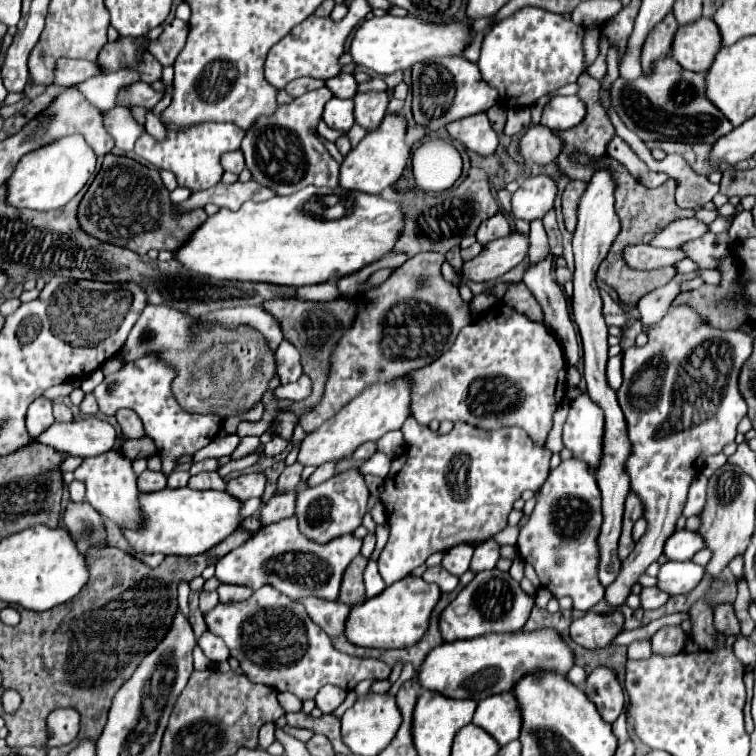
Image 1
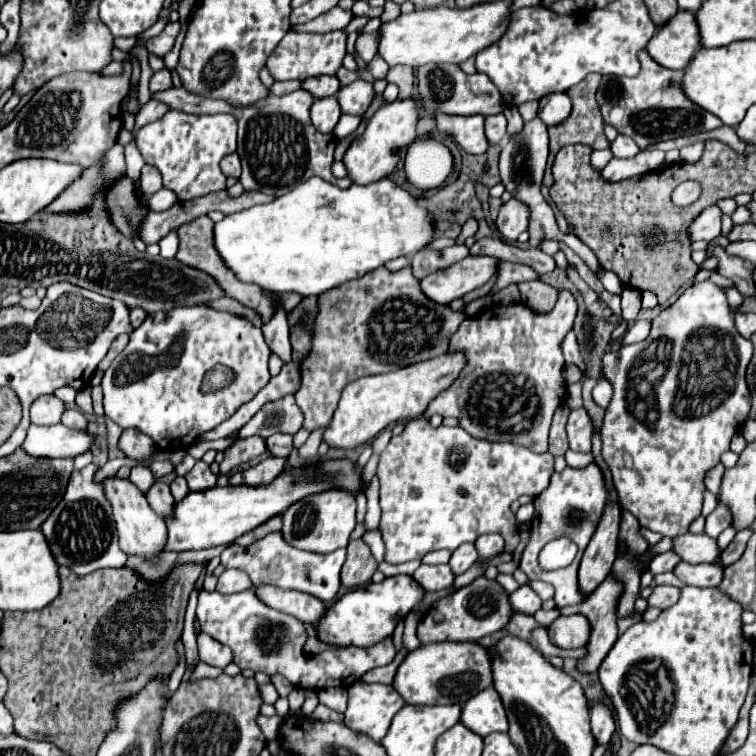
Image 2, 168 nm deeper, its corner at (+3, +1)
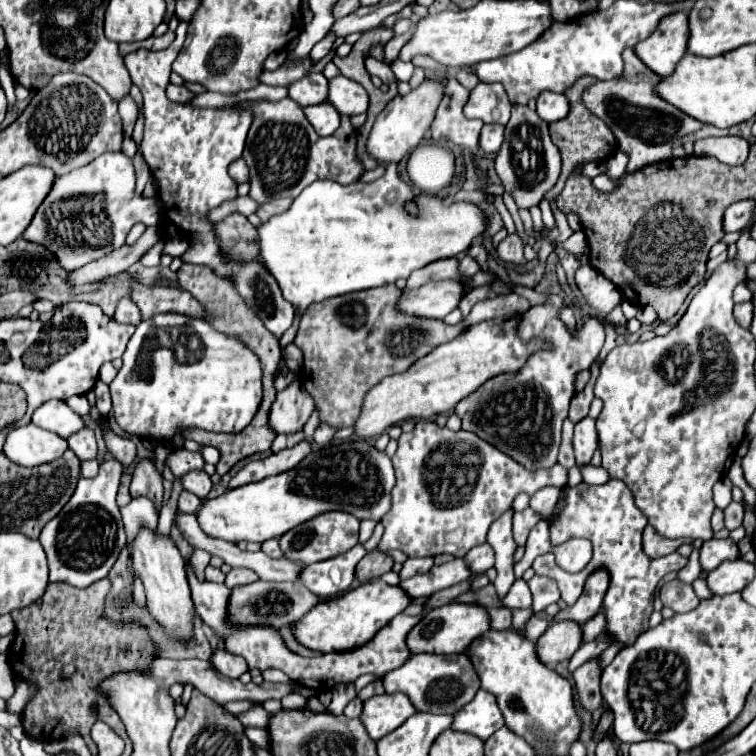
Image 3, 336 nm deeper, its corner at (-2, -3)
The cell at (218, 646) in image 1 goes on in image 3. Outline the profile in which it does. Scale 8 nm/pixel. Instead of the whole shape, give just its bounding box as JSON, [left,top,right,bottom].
[211,651,249,679]

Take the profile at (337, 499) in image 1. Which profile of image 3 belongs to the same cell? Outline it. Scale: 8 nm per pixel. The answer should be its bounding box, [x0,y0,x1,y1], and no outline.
[279,513,359,565]

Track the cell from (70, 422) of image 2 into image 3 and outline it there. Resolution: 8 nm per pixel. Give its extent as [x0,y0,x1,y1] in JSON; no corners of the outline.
[69,427,97,461]

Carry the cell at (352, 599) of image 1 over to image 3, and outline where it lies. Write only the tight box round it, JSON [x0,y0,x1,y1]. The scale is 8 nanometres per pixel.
[355,551,393,583]

